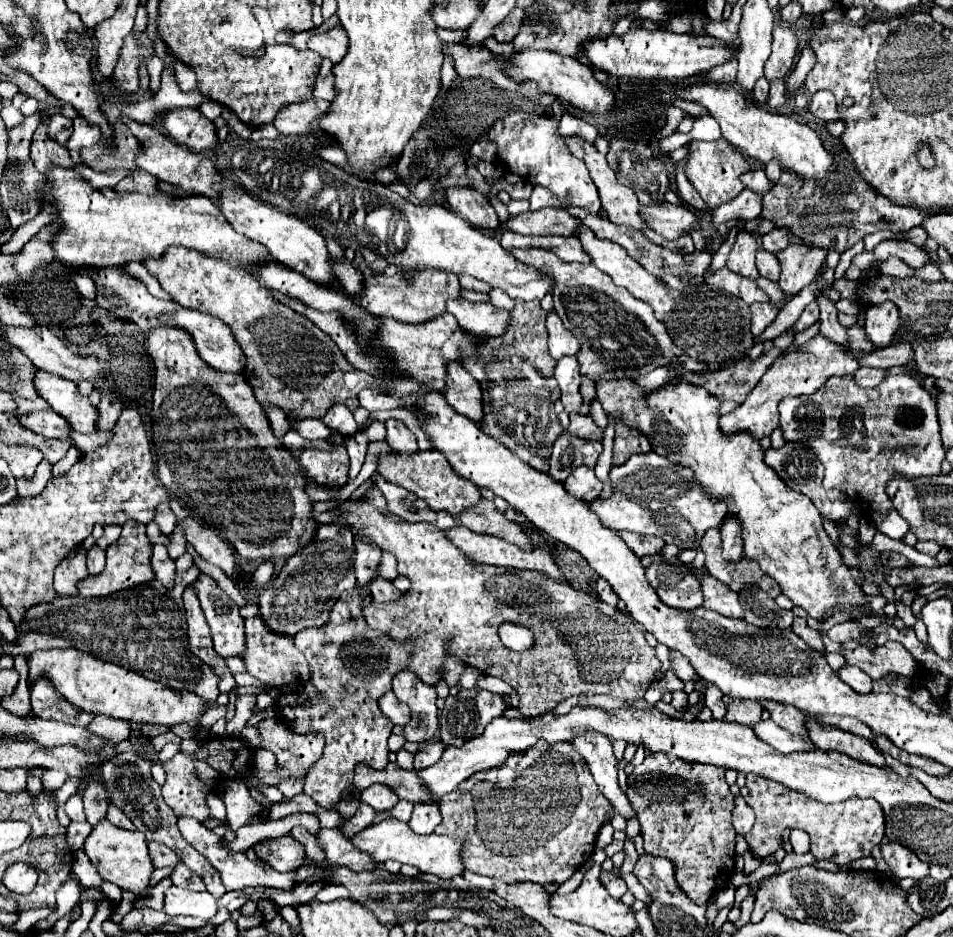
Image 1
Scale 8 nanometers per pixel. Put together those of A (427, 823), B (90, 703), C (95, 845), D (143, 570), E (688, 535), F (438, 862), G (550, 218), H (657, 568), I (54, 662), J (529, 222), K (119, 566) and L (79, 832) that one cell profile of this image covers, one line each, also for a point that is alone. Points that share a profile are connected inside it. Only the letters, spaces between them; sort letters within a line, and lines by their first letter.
A
B I
C
D K
E
F
G J
H
L

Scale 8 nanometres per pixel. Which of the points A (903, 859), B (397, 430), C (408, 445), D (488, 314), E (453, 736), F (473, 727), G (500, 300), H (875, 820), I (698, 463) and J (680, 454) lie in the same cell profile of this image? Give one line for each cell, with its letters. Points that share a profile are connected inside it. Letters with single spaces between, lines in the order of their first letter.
A
B C
D
E F
G
H
I J

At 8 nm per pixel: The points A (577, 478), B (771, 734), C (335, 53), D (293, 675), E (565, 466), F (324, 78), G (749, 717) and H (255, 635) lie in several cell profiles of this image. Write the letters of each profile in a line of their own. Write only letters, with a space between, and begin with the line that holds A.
A
B
C
D H
E
F
G

